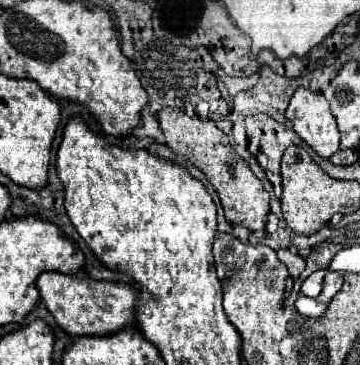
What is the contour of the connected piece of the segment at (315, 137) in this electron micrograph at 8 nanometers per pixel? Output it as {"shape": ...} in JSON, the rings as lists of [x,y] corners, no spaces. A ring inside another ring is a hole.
{"shape":[[[297,88],[285,118],[299,138],[321,158],[331,158],[339,150],[339,132],[323,94]]]}

